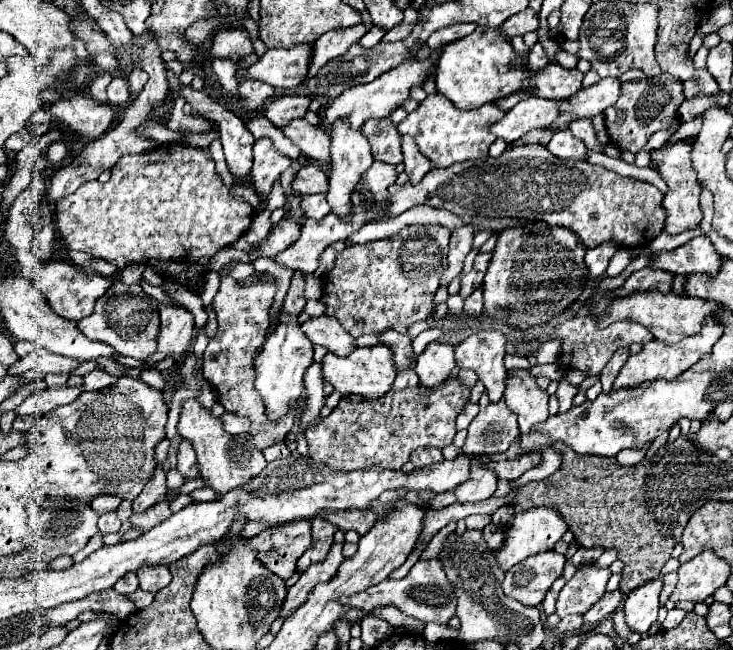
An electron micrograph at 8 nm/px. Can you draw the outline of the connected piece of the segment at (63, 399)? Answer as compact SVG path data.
M59 386L59 388L47 388L43 392L35 392L31 394L21 406L17 406L17 414L31 414L31 416L43 416L45 412L63 406L63 404L71 404L79 394L83 392L83 388L75 388L75 386Z

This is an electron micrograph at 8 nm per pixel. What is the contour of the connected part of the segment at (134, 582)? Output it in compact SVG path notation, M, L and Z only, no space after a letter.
M131 572L131 574L127 574L127 576L123 576L123 580L119 580L119 584L115 584L115 592L119 592L119 594L131 594L131 592L135 592L139 588L139 580L137 580L137 575L135 572Z

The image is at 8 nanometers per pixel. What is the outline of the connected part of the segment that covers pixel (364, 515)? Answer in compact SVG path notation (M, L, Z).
M347 512L347 516L327 516L329 522L333 522L339 530L355 530L359 536L367 534L381 516L377 512Z

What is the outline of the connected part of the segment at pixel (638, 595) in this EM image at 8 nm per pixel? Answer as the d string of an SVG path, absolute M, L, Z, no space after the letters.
M651 580L629 592L623 608L629 628L633 628L639 634L645 634L657 622L657 612L661 606L659 604L661 588L663 588L661 580Z

